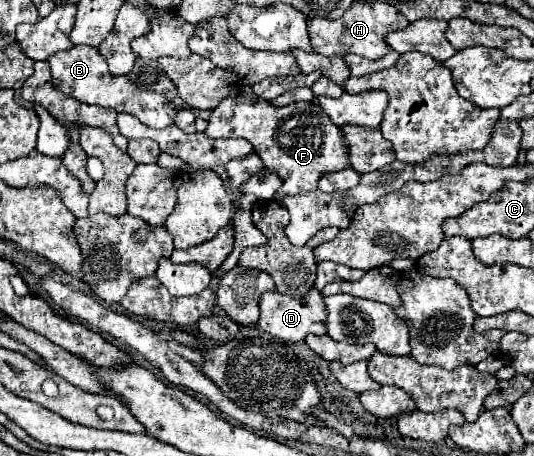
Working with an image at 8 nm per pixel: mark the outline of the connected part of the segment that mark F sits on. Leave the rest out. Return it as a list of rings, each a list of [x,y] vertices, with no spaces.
[[[241,87],[229,93],[215,111],[211,111],[207,137],[241,137],[247,139],[267,169],[283,179],[277,199],[315,191],[325,173],[349,169],[349,147],[343,131],[331,123],[317,101],[295,101],[285,107],[275,107],[265,99],[257,99],[251,87]]]

